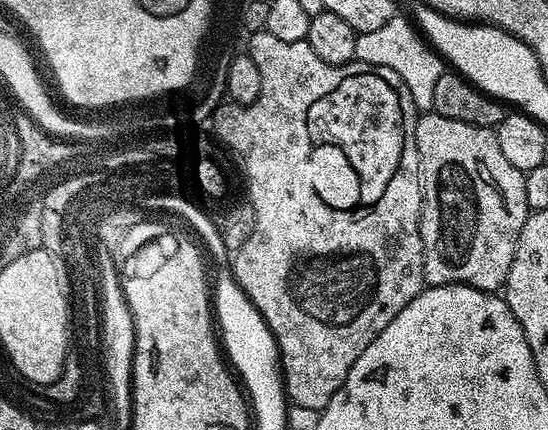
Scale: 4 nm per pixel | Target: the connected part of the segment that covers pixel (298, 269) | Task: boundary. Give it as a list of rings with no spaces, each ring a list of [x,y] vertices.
[[[266,31],[250,34],[249,40],[251,40],[249,55],[253,59],[253,63],[257,63],[257,67],[261,71],[261,95],[252,105],[236,105],[234,103],[220,104],[219,108],[213,114],[217,119],[217,136],[220,142],[224,146],[228,145],[237,156],[243,157],[243,169],[247,172],[247,189],[251,192],[249,203],[255,212],[255,222],[253,223],[253,231],[249,235],[249,239],[245,239],[245,243],[233,255],[233,261],[235,261],[233,274],[236,283],[243,289],[249,300],[252,301],[256,311],[262,315],[263,322],[267,325],[267,330],[275,336],[275,348],[279,350],[279,364],[281,366],[283,387],[290,404],[300,405],[301,407],[313,407],[314,409],[322,411],[329,403],[329,399],[333,399],[335,392],[345,383],[345,379],[349,375],[353,363],[357,363],[357,359],[361,359],[361,351],[365,351],[365,347],[369,347],[369,343],[373,343],[373,339],[377,339],[377,335],[381,331],[385,331],[385,327],[389,327],[389,323],[393,323],[395,316],[418,293],[423,292],[425,288],[425,282],[423,280],[423,244],[421,243],[421,235],[419,234],[419,220],[423,214],[423,186],[419,171],[419,152],[417,151],[417,143],[415,142],[417,110],[413,99],[409,95],[409,91],[405,87],[405,83],[401,83],[397,71],[389,71],[389,67],[377,67],[376,65],[370,65],[358,59],[350,61],[348,65],[326,65],[325,63],[321,63],[321,59],[317,59],[317,55],[313,55],[313,47],[309,47],[309,43],[306,40],[298,41],[297,43],[285,43],[281,39],[277,39],[277,35],[269,35]]]

